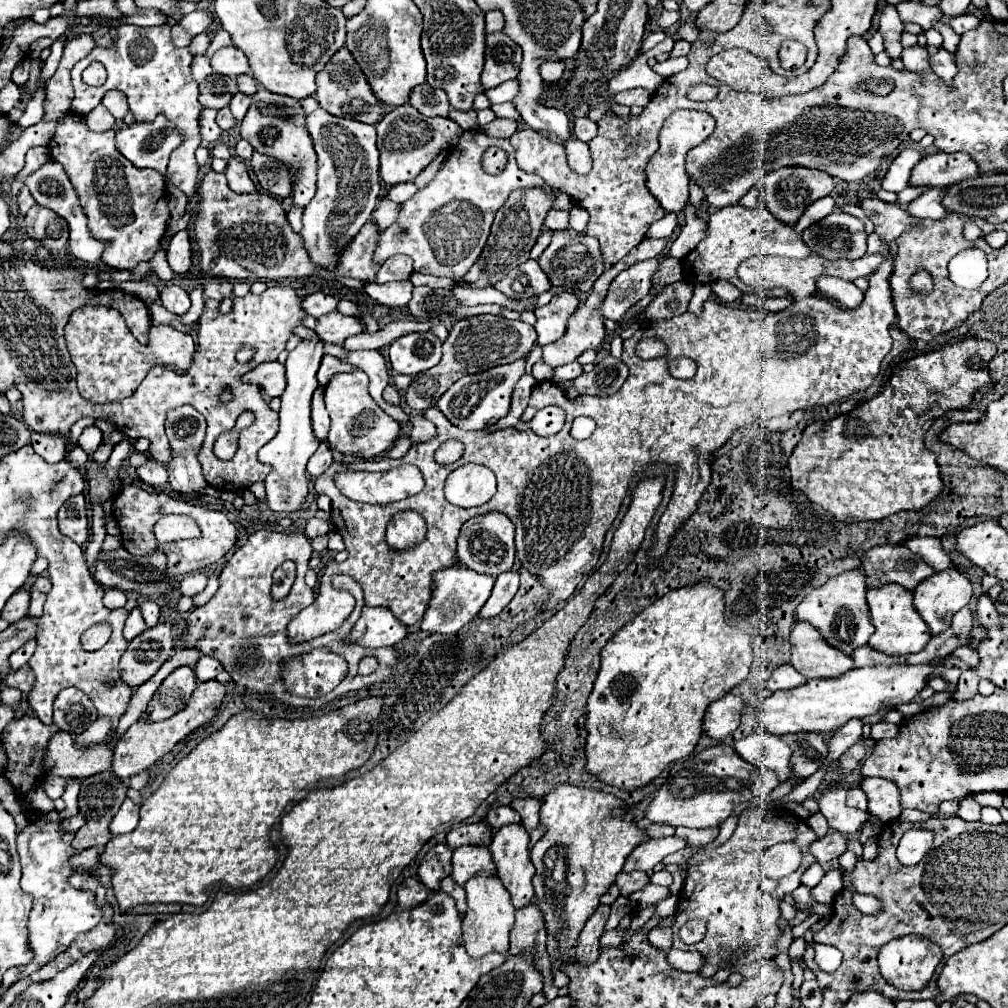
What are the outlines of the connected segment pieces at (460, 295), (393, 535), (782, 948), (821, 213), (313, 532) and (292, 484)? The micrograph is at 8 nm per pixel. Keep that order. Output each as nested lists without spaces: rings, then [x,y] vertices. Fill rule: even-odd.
[[[454,286],[452,294],[460,304],[464,306],[476,306],[476,304],[498,304],[502,308],[514,310],[514,312],[526,312],[536,308],[536,298],[526,300],[514,300],[506,294],[498,292],[494,286],[490,288],[466,288],[466,286]]]
[[[398,512],[388,526],[386,542],[396,550],[404,550],[418,544],[426,534],[426,526],[422,526],[418,516],[418,512]]]
[[[787,924],[782,935],[778,938],[776,946],[779,952],[788,952],[789,946],[794,941],[792,938],[792,926]]]
[[[830,196],[816,200],[812,206],[808,206],[808,208],[804,210],[802,218],[798,218],[798,222],[794,224],[794,230],[800,234],[802,230],[806,230],[808,226],[812,226],[814,222],[818,222],[818,220],[826,218],[826,216],[834,210],[834,206],[836,206],[836,204],[834,204],[834,200],[832,200]]]
[[[310,518],[308,524],[306,524],[306,534],[308,534],[310,540],[316,538],[316,536],[324,536],[330,530],[332,530],[332,524],[326,522],[326,520],[322,520],[322,518]]]
[[[302,338],[300,344],[288,354],[286,360],[286,392],[282,394],[282,408],[280,408],[280,430],[278,434],[258,452],[258,460],[262,464],[270,464],[272,472],[266,476],[266,494],[268,494],[268,508],[274,512],[296,512],[304,506],[308,496],[308,480],[306,480],[306,464],[310,456],[318,448],[318,440],[312,432],[310,420],[310,400],[314,390],[318,388],[316,370],[324,356],[324,342],[314,338]]]

